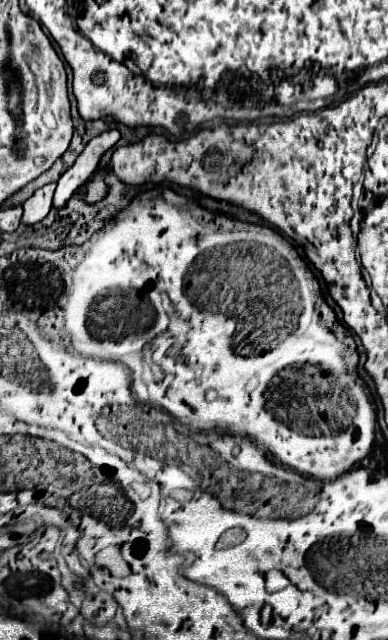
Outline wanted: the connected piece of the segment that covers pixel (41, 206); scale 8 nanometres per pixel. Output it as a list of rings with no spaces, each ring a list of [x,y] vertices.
[[[46,184],[42,188],[38,188],[34,192],[32,198],[28,198],[22,206],[24,206],[24,216],[22,216],[22,222],[24,224],[36,224],[40,220],[44,220],[52,208],[52,196],[54,196],[54,190],[56,190],[56,184]]]

